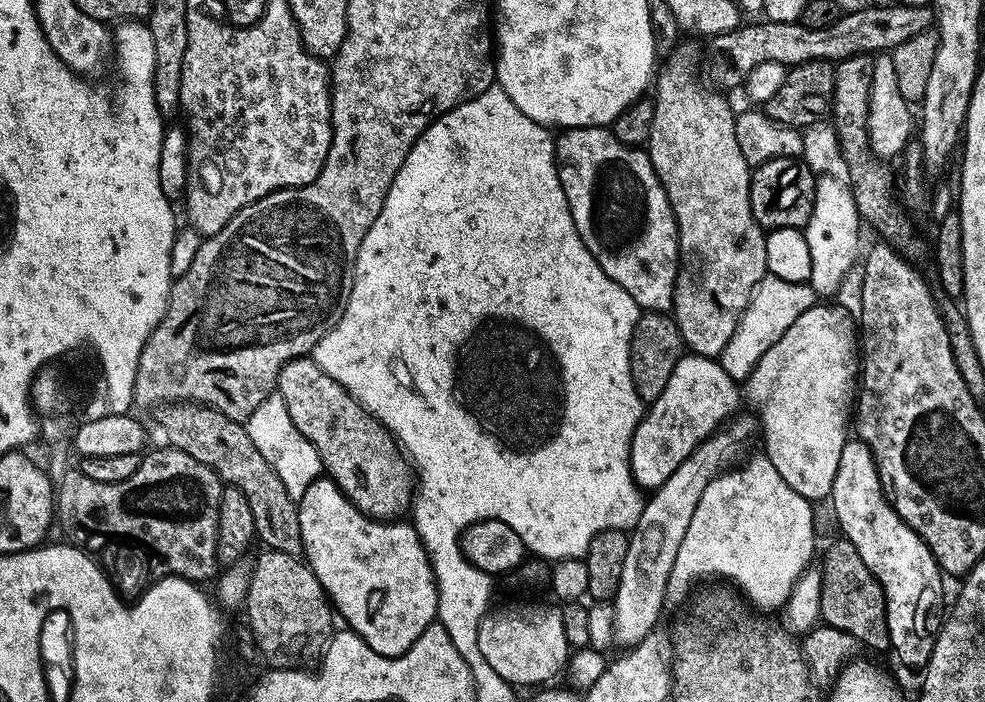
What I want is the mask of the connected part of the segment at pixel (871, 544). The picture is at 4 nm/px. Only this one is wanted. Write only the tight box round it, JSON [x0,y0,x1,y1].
[830,438,944,669]

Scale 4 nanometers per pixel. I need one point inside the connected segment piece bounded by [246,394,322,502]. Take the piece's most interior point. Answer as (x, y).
(291, 456)

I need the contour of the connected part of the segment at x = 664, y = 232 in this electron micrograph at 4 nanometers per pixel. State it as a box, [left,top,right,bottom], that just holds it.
[554,126,680,313]

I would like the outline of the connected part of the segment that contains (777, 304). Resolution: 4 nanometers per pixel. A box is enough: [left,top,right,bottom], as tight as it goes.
[718,276,817,381]

